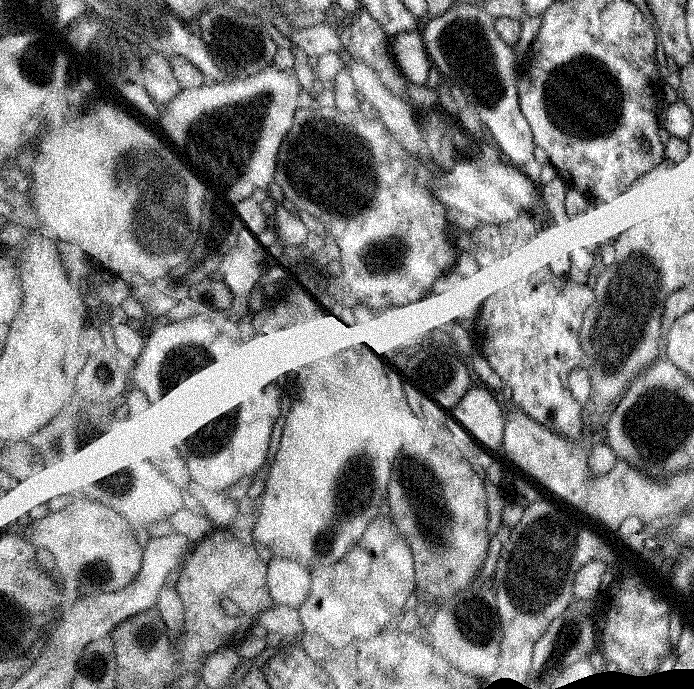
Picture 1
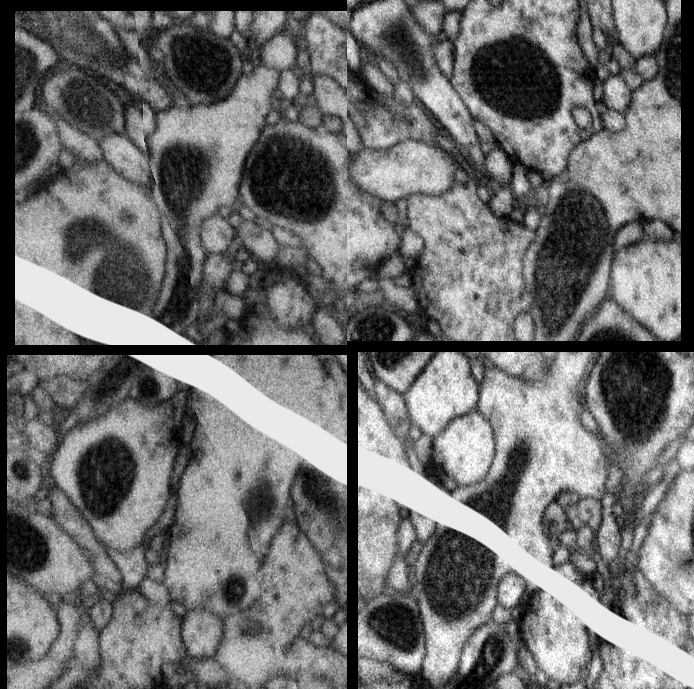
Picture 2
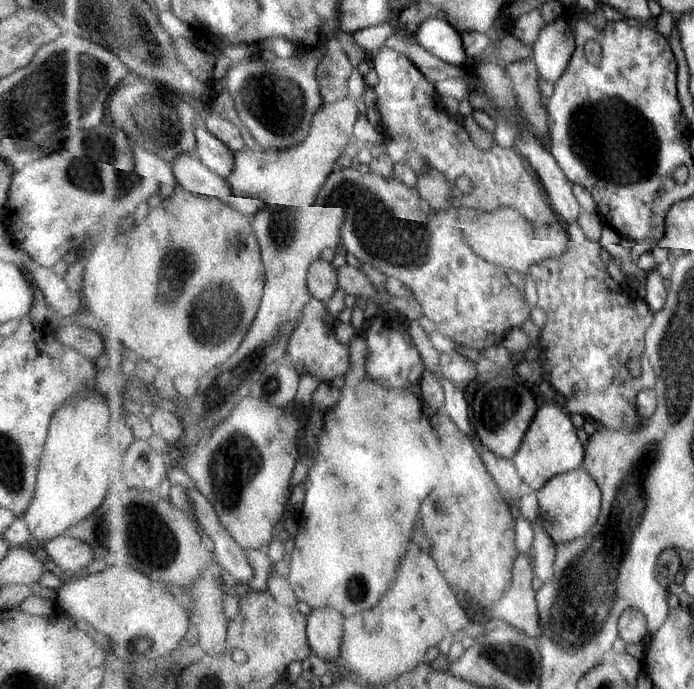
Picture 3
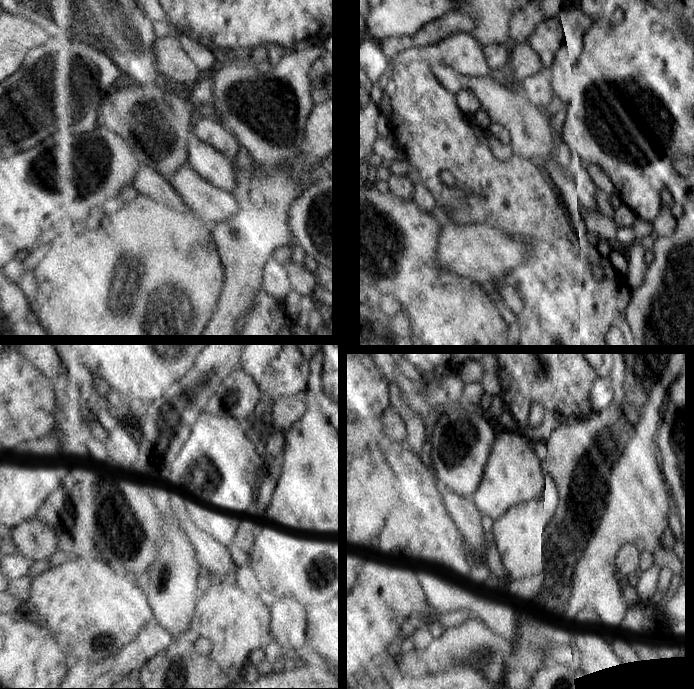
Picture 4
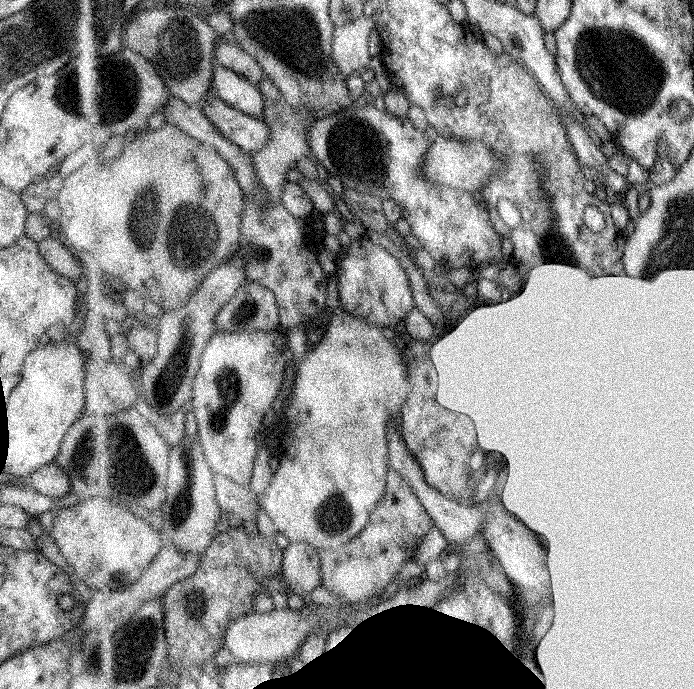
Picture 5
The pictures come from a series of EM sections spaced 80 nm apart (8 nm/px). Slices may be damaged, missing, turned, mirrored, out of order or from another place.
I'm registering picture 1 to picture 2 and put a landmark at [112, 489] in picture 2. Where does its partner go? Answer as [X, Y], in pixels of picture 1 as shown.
[214, 432]

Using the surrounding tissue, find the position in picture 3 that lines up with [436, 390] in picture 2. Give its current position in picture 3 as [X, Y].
[540, 452]

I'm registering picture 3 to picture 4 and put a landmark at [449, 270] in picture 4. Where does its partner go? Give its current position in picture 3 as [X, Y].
[464, 256]

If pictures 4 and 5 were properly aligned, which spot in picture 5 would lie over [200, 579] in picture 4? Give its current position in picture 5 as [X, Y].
[217, 517]

